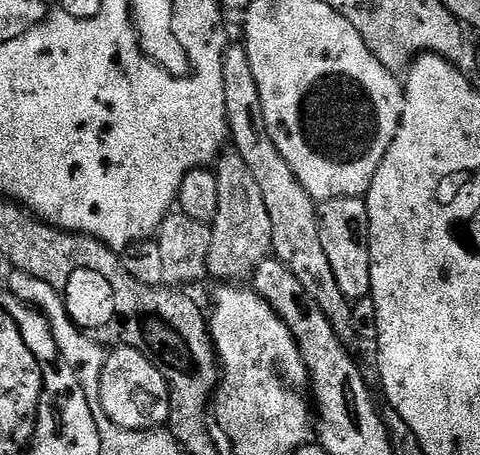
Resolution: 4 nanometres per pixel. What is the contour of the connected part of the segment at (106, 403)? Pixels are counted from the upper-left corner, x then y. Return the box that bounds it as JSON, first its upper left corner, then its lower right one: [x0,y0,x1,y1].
[98,346,170,431]

